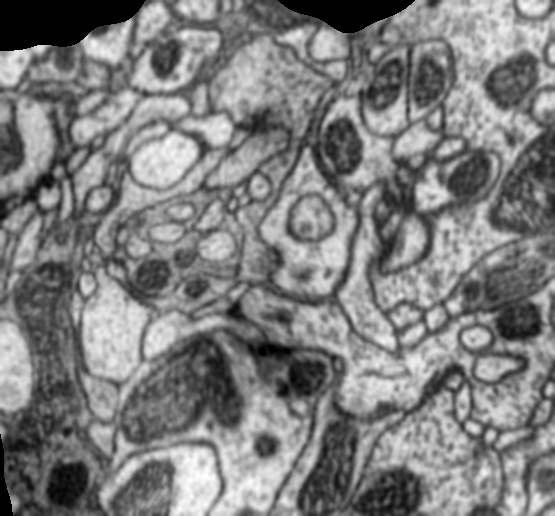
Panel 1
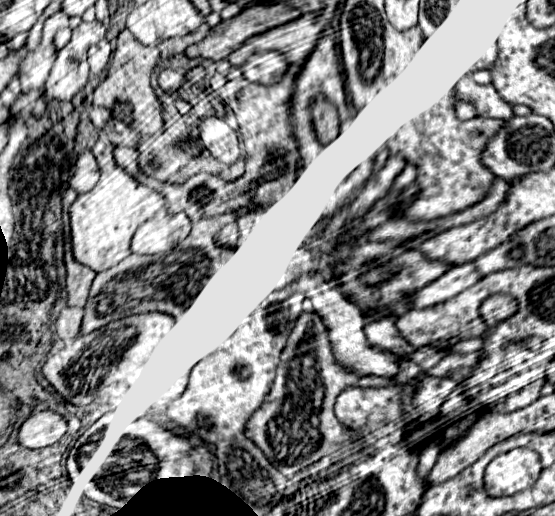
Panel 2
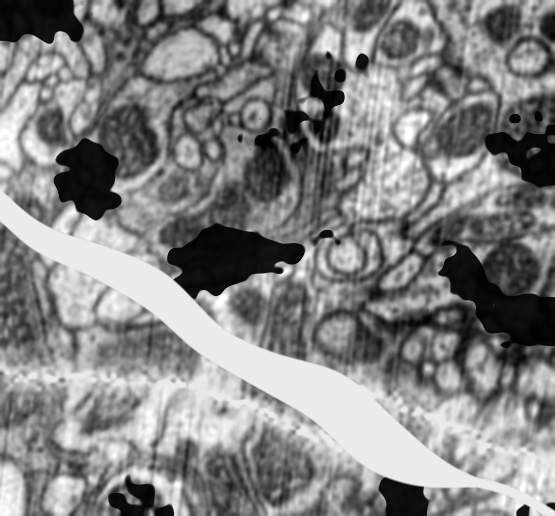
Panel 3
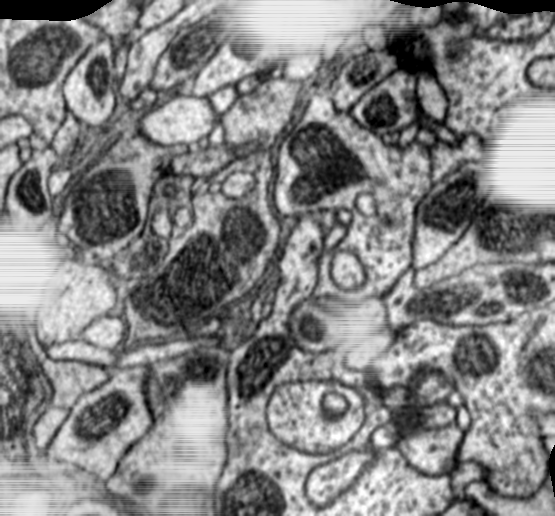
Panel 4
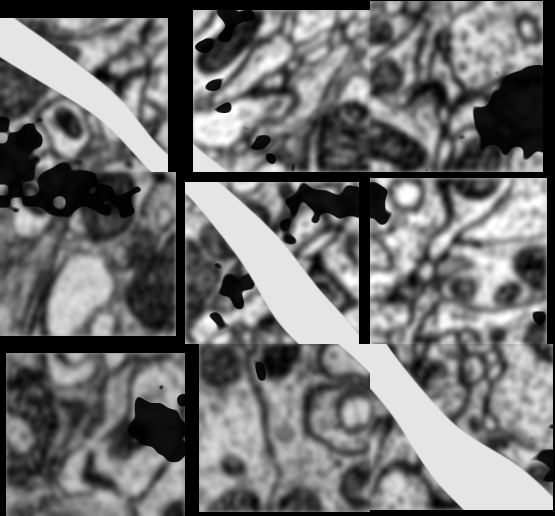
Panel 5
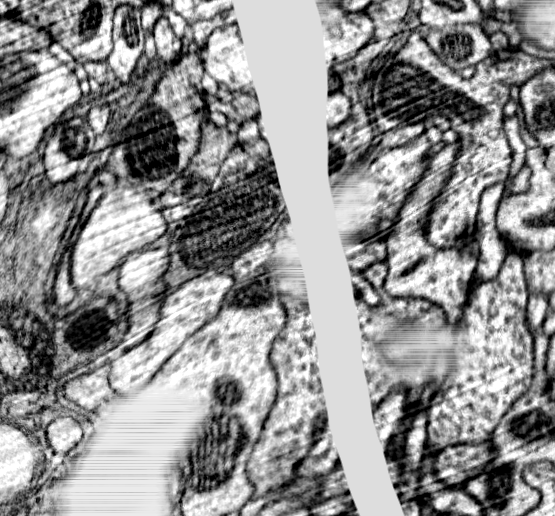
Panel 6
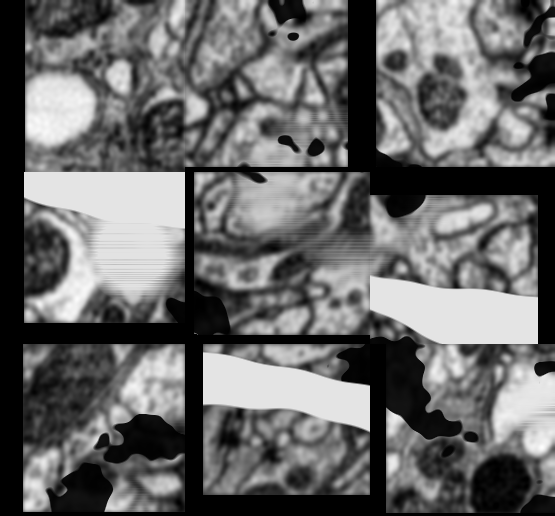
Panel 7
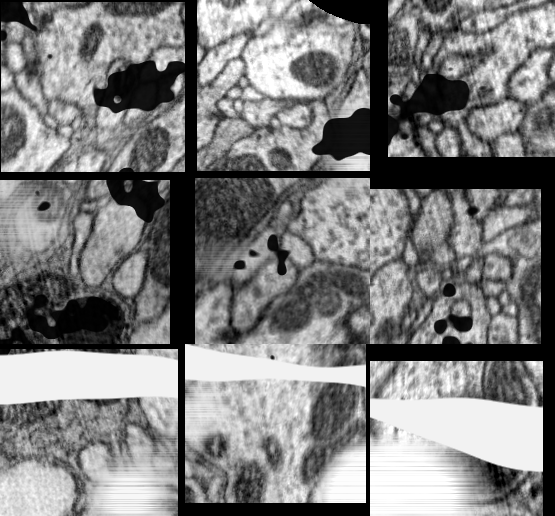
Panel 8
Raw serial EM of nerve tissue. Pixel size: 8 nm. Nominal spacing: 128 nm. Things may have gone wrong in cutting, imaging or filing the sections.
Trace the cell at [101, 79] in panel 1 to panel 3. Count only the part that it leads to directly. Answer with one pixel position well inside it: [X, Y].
[93, 46]

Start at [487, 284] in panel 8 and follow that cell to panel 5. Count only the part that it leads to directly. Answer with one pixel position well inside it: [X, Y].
[474, 369]

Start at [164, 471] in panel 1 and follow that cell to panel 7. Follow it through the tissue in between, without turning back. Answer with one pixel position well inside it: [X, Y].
[31, 495]

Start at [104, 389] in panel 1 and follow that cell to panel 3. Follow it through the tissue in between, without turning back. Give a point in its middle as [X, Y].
[62, 342]

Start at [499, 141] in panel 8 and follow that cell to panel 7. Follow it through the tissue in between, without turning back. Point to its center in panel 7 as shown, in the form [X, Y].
[277, 75]

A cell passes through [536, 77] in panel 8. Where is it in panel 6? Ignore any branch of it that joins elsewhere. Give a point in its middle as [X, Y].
[547, 97]

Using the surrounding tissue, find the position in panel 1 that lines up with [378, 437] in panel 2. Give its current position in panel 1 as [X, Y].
[414, 466]

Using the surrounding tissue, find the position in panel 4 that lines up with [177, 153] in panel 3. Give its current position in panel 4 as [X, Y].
[146, 221]

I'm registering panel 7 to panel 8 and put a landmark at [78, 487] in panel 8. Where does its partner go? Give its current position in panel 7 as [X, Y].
[112, 96]

